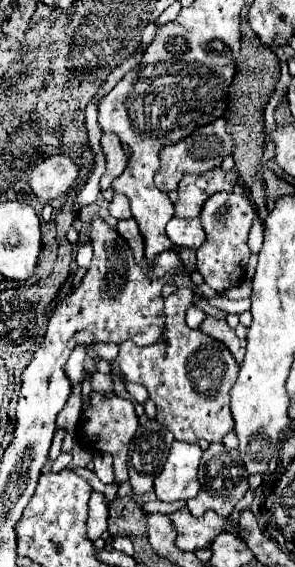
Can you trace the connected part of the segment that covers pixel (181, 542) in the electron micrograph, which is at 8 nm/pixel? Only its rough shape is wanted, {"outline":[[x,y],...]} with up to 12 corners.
{"outline":[[187,507],[171,513],[175,545],[183,551],[207,547],[227,517],[213,511],[197,519]]}

